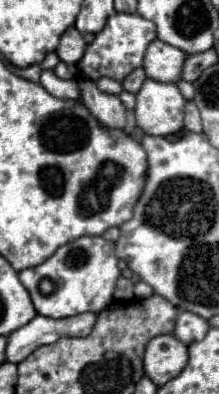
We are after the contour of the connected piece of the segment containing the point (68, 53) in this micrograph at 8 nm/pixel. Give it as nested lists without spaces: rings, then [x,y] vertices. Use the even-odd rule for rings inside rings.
[[[70,27],[70,29],[66,29],[66,33],[62,35],[56,53],[58,53],[60,61],[64,61],[64,63],[68,63],[68,65],[76,65],[76,63],[82,59],[84,49],[86,49],[84,37],[78,33],[76,27]]]

